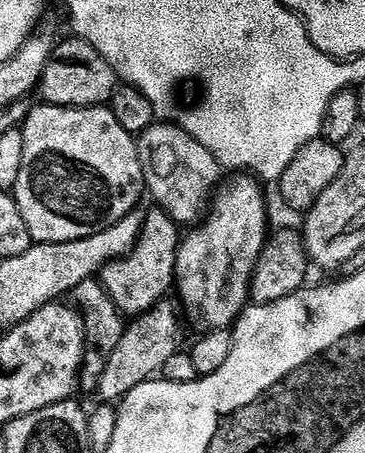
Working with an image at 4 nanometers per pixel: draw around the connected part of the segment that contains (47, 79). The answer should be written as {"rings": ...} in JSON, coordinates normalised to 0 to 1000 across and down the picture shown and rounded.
{"rings":[[[189,84],[151,95],[132,146],[115,166],[112,219],[156,238],[263,238],[299,232],[312,201],[329,192],[307,143],[241,93]]]}

